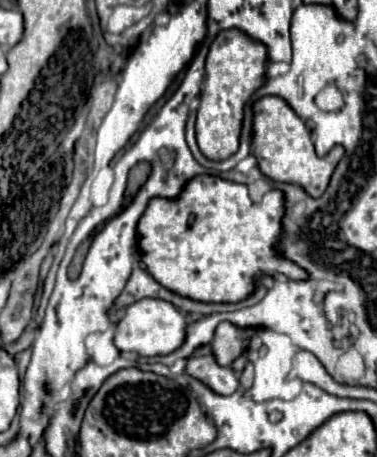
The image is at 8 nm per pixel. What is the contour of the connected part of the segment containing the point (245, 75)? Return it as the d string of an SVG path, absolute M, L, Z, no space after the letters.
M239 30L219 32L205 60L205 80L201 88L201 104L197 110L195 136L199 150L209 160L225 160L239 148L243 122L243 106L265 80L267 48Z

